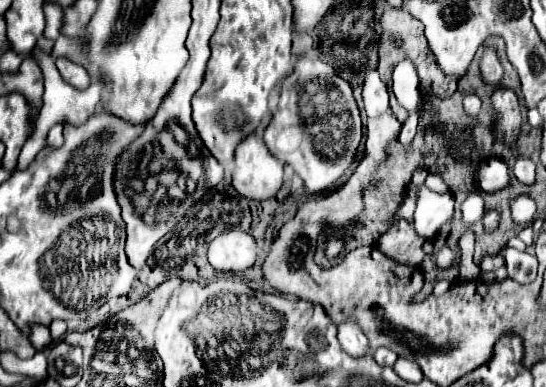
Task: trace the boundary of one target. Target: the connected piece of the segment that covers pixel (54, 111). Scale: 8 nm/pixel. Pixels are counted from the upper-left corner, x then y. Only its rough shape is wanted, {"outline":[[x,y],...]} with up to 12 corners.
{"outline":[[31,56],[45,76],[43,108],[19,156],[27,168],[57,122],[83,124],[104,100],[104,82],[67,84],[53,56]]}

